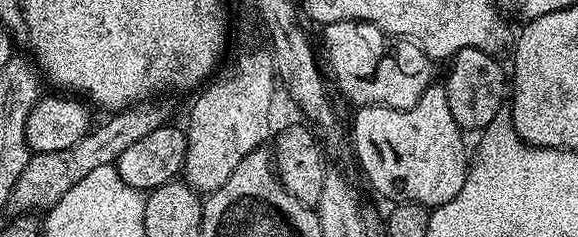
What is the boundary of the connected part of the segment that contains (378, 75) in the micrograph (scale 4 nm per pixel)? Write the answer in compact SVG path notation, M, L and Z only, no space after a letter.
M345 19L325 24L321 31L320 55L325 70L332 83L334 78L336 91L338 86L339 93L354 103L355 108L412 109L412 105L416 105L416 101L420 101L423 93L435 82L435 60L428 58L416 45L385 35L376 25Z

